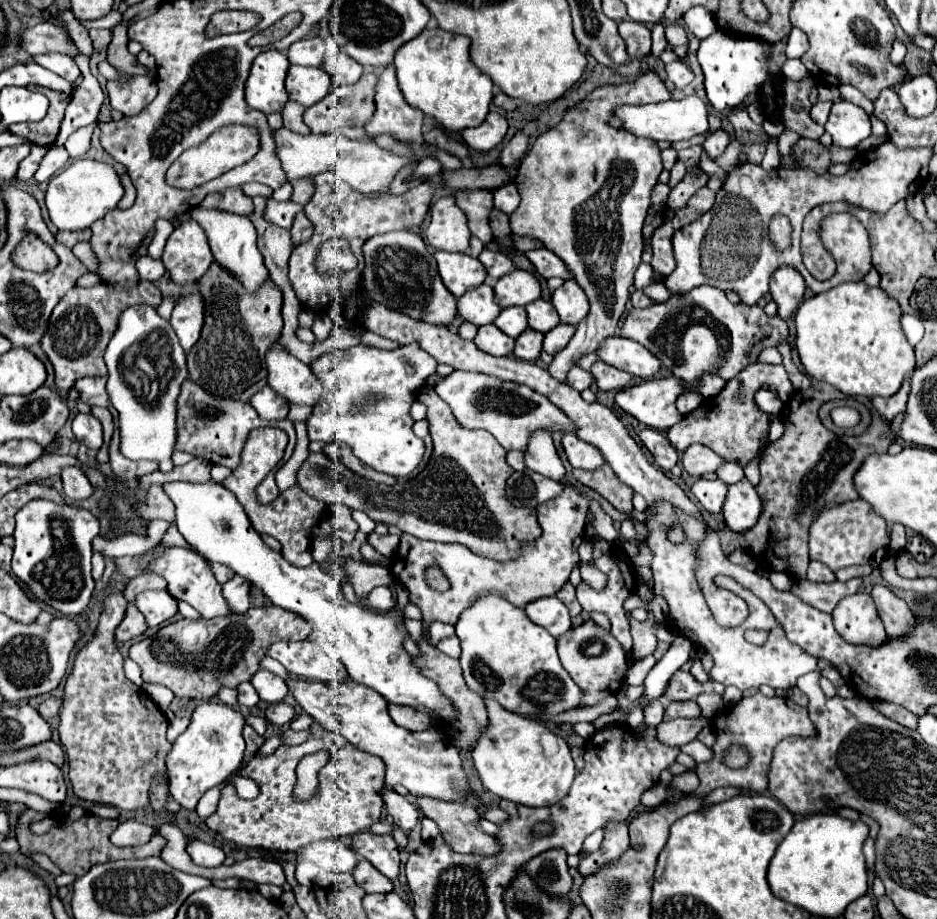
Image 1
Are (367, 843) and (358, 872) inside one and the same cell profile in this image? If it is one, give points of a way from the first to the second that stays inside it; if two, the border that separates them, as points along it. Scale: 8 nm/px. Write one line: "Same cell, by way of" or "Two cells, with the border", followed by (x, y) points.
Two cells, with the border (359, 858), (365, 858), (380, 874), (384, 875), (384, 878), (390, 879), (395, 883)

